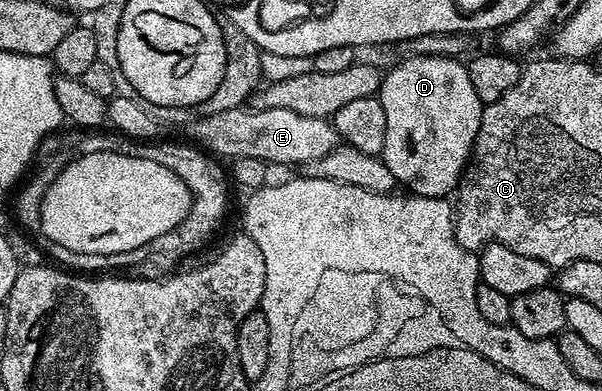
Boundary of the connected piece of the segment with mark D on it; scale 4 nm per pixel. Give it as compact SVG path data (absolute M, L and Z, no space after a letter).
M415 56L414 58L402 58L400 62L393 63L384 71L381 79L381 88L379 97L383 104L383 117L387 119L387 137L383 140L383 148L380 157L391 168L391 176L402 187L406 186L409 194L417 194L420 198L443 198L452 195L457 189L457 183L460 182L465 167L473 152L473 142L477 139L479 124L481 123L481 111L483 103L479 96L475 96L475 87L471 85L471 76L469 75L468 65L464 61L455 58L445 58L444 56Z

